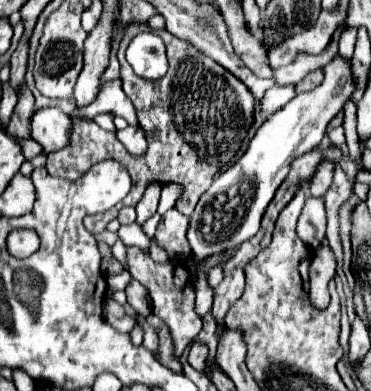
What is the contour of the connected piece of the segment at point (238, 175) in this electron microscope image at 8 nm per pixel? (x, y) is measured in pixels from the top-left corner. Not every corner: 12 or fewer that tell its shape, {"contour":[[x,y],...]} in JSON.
{"contour":[[351,64],[269,116],[199,198],[187,264],[237,248],[351,100]]}

